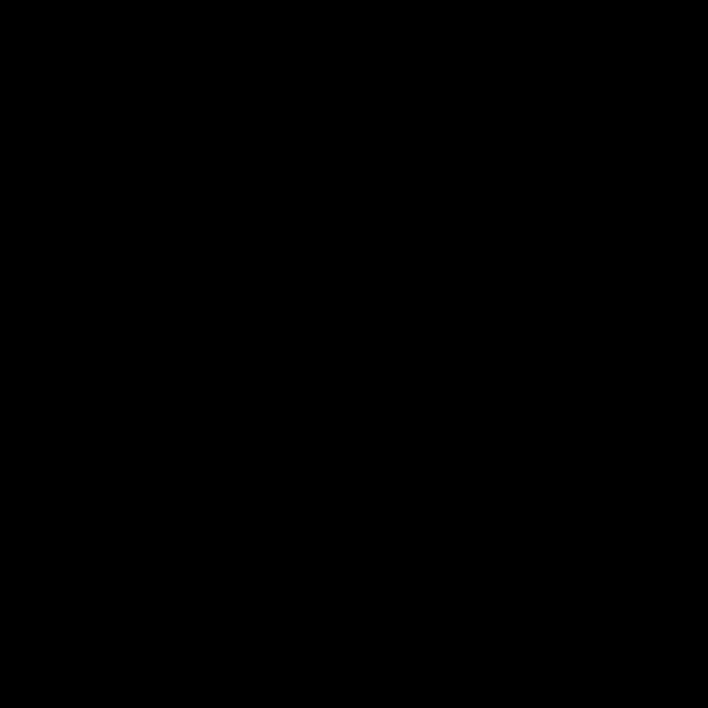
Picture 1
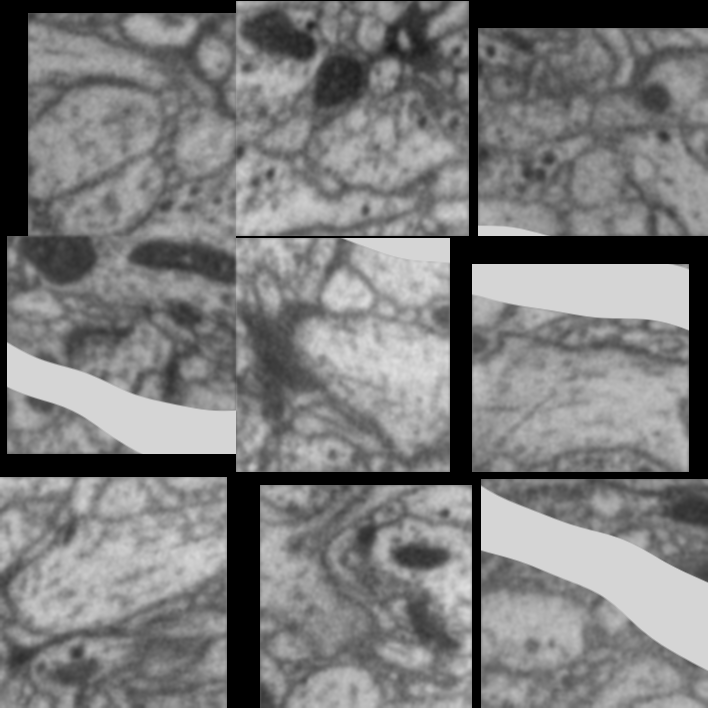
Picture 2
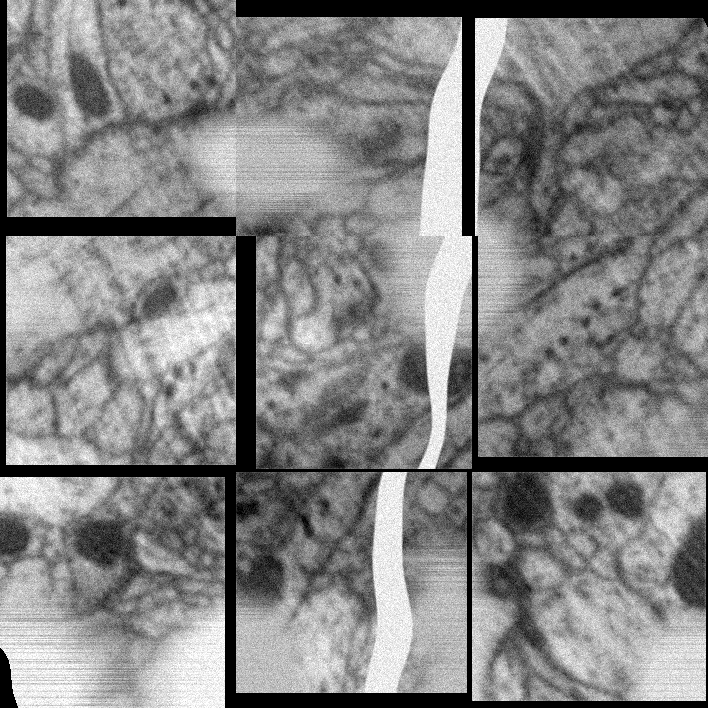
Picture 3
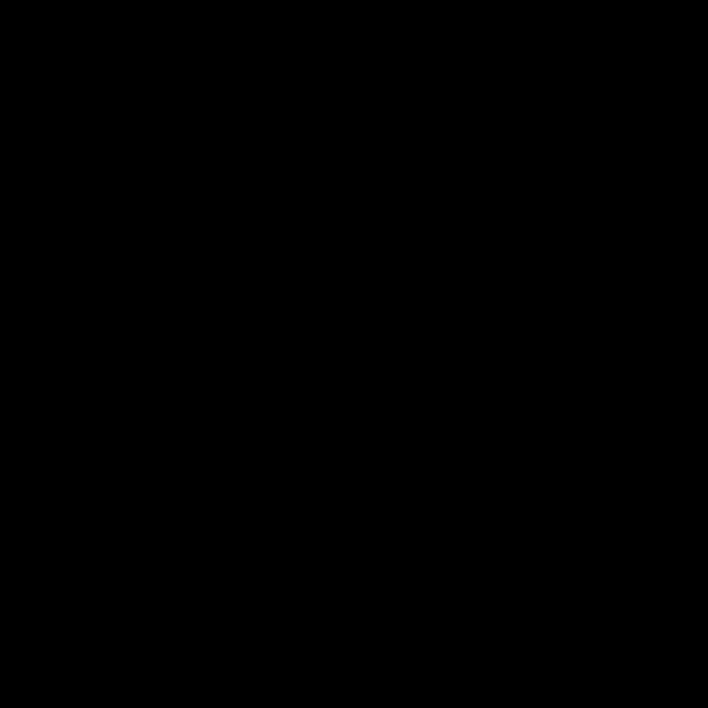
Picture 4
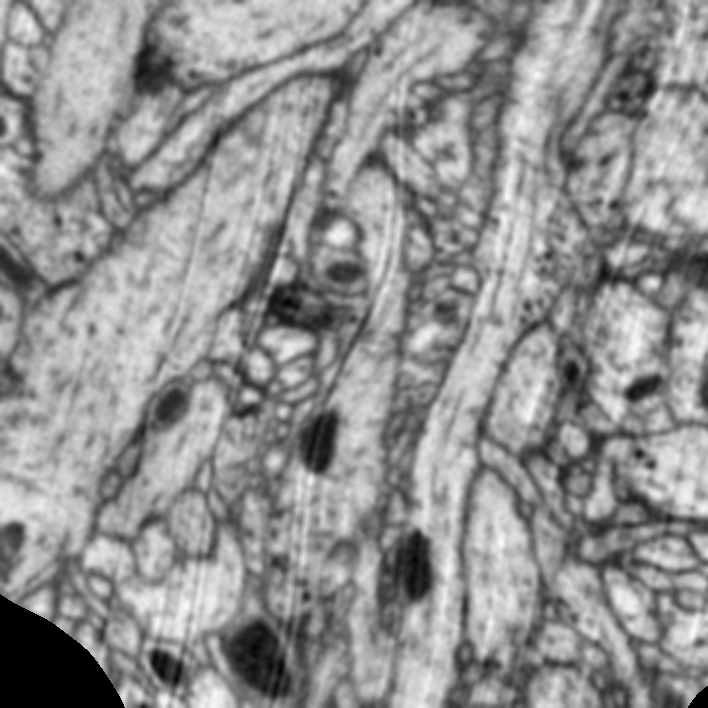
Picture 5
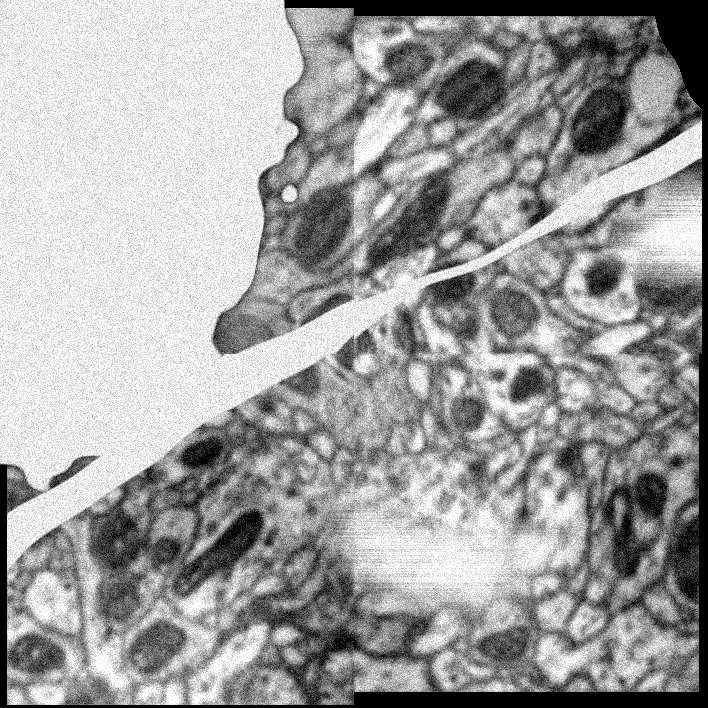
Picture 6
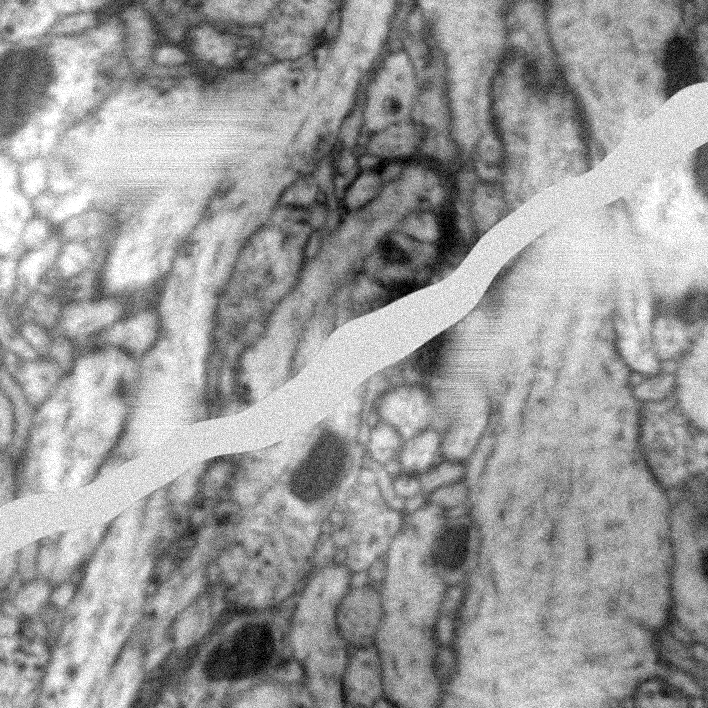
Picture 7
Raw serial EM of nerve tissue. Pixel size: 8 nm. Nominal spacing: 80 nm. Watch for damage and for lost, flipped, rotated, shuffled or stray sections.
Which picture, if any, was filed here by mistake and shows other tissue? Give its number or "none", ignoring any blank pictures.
6

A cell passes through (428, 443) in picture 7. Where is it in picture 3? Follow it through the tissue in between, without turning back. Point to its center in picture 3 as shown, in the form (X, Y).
(274, 326)

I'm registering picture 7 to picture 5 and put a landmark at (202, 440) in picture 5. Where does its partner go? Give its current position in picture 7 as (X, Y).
(399, 556)

